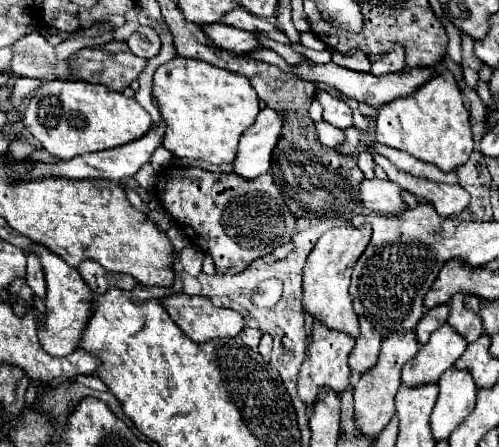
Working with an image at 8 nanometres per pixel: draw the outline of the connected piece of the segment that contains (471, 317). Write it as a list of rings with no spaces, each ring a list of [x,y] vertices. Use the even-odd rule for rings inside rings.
[[[455,294],[455,296],[451,298],[447,324],[449,324],[459,336],[463,336],[467,342],[475,342],[475,340],[483,334],[481,318],[477,318],[477,314],[469,314],[469,310],[465,310],[463,298],[465,298],[463,294]]]

